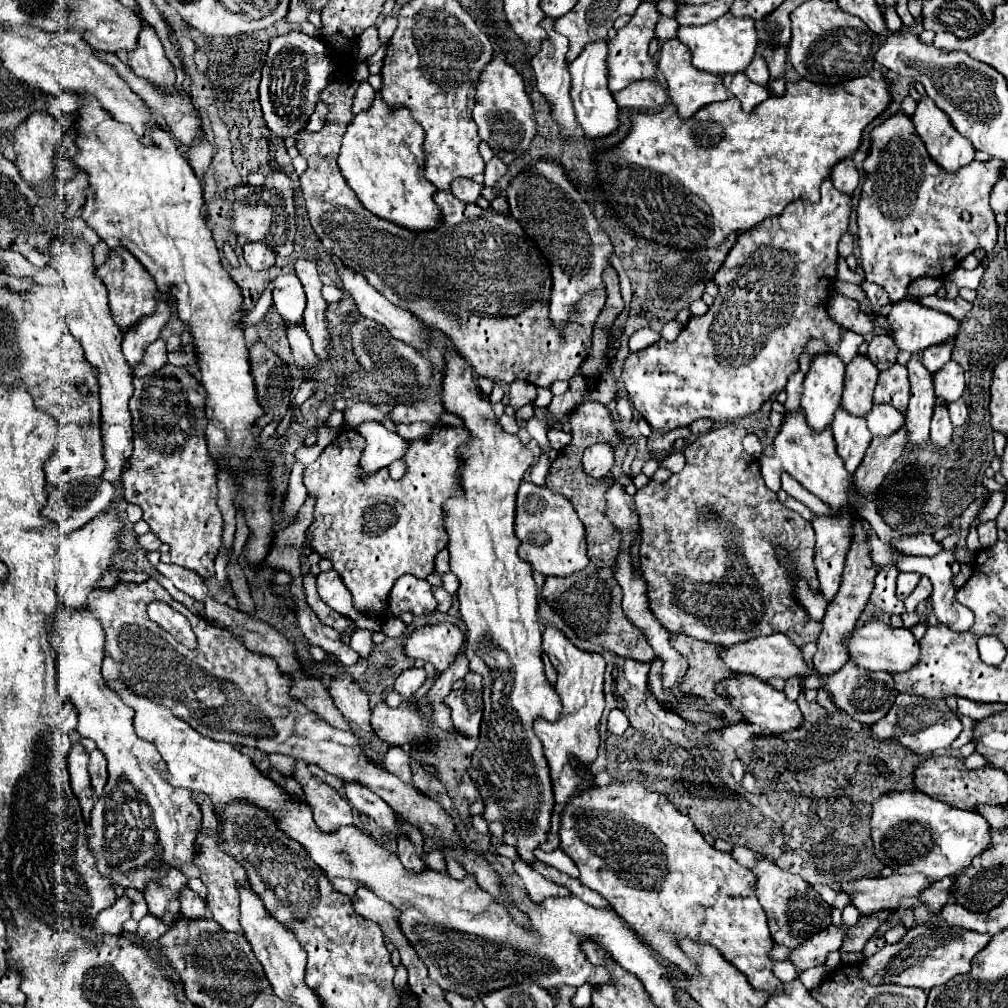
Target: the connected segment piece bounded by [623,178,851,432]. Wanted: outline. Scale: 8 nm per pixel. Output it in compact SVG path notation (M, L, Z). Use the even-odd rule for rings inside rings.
M825 178L825 182L821 184L821 200L817 204L811 202L803 202L803 200L793 200L791 204L787 204L787 208L779 214L779 216L771 216L765 218L761 224L755 224L753 228L749 228L747 232L737 236L737 242L733 244L733 248L727 254L727 260L721 264L721 268L717 270L717 274L713 276L713 282L719 286L719 294L715 296L715 302L709 306L707 314L703 316L693 316L689 320L689 324L683 328L683 332L677 336L677 340L667 342L667 340L659 340L655 344L651 344L645 350L633 352L627 356L625 366L623 366L623 382L625 382L625 390L629 392L635 410L653 426L653 430L673 430L677 426L689 426L695 420L701 418L711 418L715 422L731 422L735 418L743 418L747 414L753 414L761 408L761 404L765 400L769 400L773 396L773 392L783 390L789 376L795 374L799 370L797 358L803 352L803 346L807 344L809 338L819 338L823 340L829 348L835 348L841 340L841 326L829 318L827 314L827 304L831 300L831 290L835 286L835 278L837 278L837 244L841 240L841 236L847 232L849 226L849 214L851 214L851 196L845 192L839 192L837 188L833 188L831 178Z

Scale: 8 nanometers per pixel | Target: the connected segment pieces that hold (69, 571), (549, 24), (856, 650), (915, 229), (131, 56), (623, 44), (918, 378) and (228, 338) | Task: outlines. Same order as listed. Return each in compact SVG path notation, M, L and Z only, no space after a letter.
M109 508L89 524L81 526L73 534L65 536L59 544L57 556L55 556L55 578L57 578L57 592L61 598L61 610L67 612L79 612L87 610L87 596L97 588L97 582L101 580L103 572L107 572L111 564L111 556L117 548L117 534L121 530L121 522L115 516L115 510Z
M549 16L543 20L543 28L547 30L547 36L549 38L541 44L539 52L531 58L531 66L533 66L533 72L535 72L535 78L537 78L537 88L553 104L555 120L557 120L559 126L565 128L563 136L565 138L581 138L583 130L581 130L581 126L577 122L575 108L573 108L573 100L571 100L571 74L569 74L569 64L567 64L567 50L569 50L567 38L555 32L553 18L549 18Z
M871 620L851 634L849 654L865 670L873 670L873 672L885 670L885 672L897 674L897 672L905 672L905 670L911 670L917 666L919 656L921 656L921 646L919 646L917 638L911 634L911 630L893 628L881 620Z
M895 112L881 126L873 128L869 156L863 166L867 178L863 182L863 192L857 208L857 238L861 248L861 266L865 268L865 280L883 286L889 294L889 300L897 302L907 296L907 286L915 278L945 278L945 274L955 270L961 260L971 254L973 248L985 248L987 252L991 252L997 244L997 220L989 206L989 194L1001 180L1003 166L1005 162L991 158L989 162L973 160L965 168L959 168L955 174L945 172L939 164L933 162L933 158L929 158L925 144L913 128L911 116L907 116L905 112Z
M145 24L141 38L137 40L137 50L133 52L119 52L121 62L125 62L135 76L145 78L163 94L175 88L175 68L165 56L163 44L159 42L155 30Z
M641 2L633 18L629 20L629 24L617 30L615 40L609 40L609 90L611 92L619 92L621 88L629 86L635 80L655 78L657 62L649 58L647 50L659 20L661 20L661 12L657 10L657 2Z
M921 352L911 354L907 368L909 368L909 382L911 382L911 400L909 400L909 410L905 412L905 426L909 436L907 446L919 446L919 444L927 444L929 440L929 424L935 406L933 376L923 366Z
M93 96L83 98L83 106L79 112L79 120L75 122L77 130L77 146L79 154L73 158L73 162L83 168L89 174L89 190L87 190L87 202L83 206L81 218L91 226L99 238L103 238L109 248L125 246L131 250L131 254L145 266L145 270L155 278L159 292L171 292L177 302L177 314L183 322L191 326L197 354L199 354L199 366L201 366L201 384L207 390L207 404L205 412L209 418L207 424L207 440L209 440L209 452L213 452L215 458L231 456L231 466L235 474L243 476L243 494L235 498L235 504L245 506L247 524L249 524L249 542L247 542L247 562L259 564L265 560L269 546L271 546L271 500L269 500L269 484L267 484L267 462L263 454L257 450L255 440L255 420L263 416L263 408L257 404L253 378L249 374L249 352L245 346L243 330L237 328L237 320L241 318L241 294L237 284L231 280L231 276L225 272L219 260L219 252L215 248L215 242L211 238L211 230L207 228L205 216L201 212L203 206L203 188L195 172L191 170L187 158L183 156L181 146L173 140L169 131L156 128L151 132L154 144L141 144L139 136L123 124L117 124L101 106L97 106L97 100Z

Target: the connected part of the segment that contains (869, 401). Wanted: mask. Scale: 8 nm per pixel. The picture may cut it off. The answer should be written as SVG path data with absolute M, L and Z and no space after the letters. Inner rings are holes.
M857 354L847 364L845 392L841 402L845 410L853 412L855 416L865 416L873 406L873 392L877 378L879 378L877 366L865 354Z

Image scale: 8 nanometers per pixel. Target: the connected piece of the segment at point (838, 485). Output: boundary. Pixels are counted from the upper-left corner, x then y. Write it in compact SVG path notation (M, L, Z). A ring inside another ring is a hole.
M787 412L783 418L783 424L779 428L779 434L775 438L775 454L771 458L761 456L761 474L771 490L781 488L779 474L785 470L795 480L799 480L809 492L813 492L817 498L821 498L831 508L841 508L847 504L847 488L851 484L851 474L845 470L845 464L841 456L837 454L837 448L833 444L833 432L827 426L823 432L815 432L809 424L805 414L799 412Z

